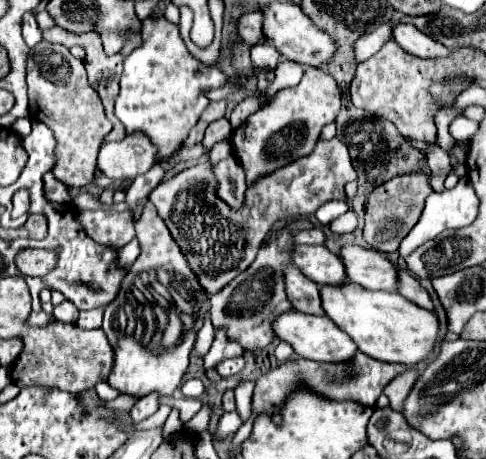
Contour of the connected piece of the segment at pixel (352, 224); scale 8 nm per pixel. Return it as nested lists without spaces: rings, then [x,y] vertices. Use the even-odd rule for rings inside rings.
[[[350,209],[350,211],[346,211],[344,215],[340,215],[338,219],[334,219],[328,227],[330,227],[330,231],[332,231],[332,233],[344,235],[344,233],[352,233],[352,231],[356,229],[356,225],[358,225],[358,219],[356,219],[354,211]]]

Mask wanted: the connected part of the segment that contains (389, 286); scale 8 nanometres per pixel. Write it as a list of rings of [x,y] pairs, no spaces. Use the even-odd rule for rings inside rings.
[[[344,245],[340,247],[340,259],[346,267],[348,279],[374,291],[396,291],[396,271],[380,251]]]

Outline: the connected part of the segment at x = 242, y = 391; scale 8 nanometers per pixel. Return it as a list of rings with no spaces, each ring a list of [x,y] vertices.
[[[240,381],[238,387],[234,389],[234,393],[236,393],[236,411],[242,415],[244,421],[250,417],[252,391],[254,391],[254,381]]]

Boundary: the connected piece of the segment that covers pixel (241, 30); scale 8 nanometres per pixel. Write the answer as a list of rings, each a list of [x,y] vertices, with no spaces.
[[[252,11],[252,13],[240,15],[238,21],[236,21],[236,33],[248,45],[266,41],[264,35],[262,35],[262,13],[260,11]]]

